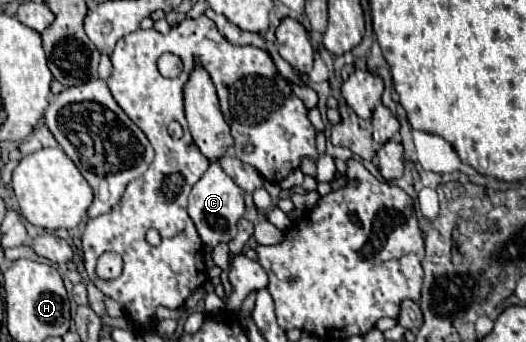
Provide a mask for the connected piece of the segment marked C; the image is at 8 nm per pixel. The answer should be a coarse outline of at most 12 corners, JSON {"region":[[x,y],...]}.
{"region":[[218,163],[192,187],[188,215],[206,245],[230,243],[242,189]]}

